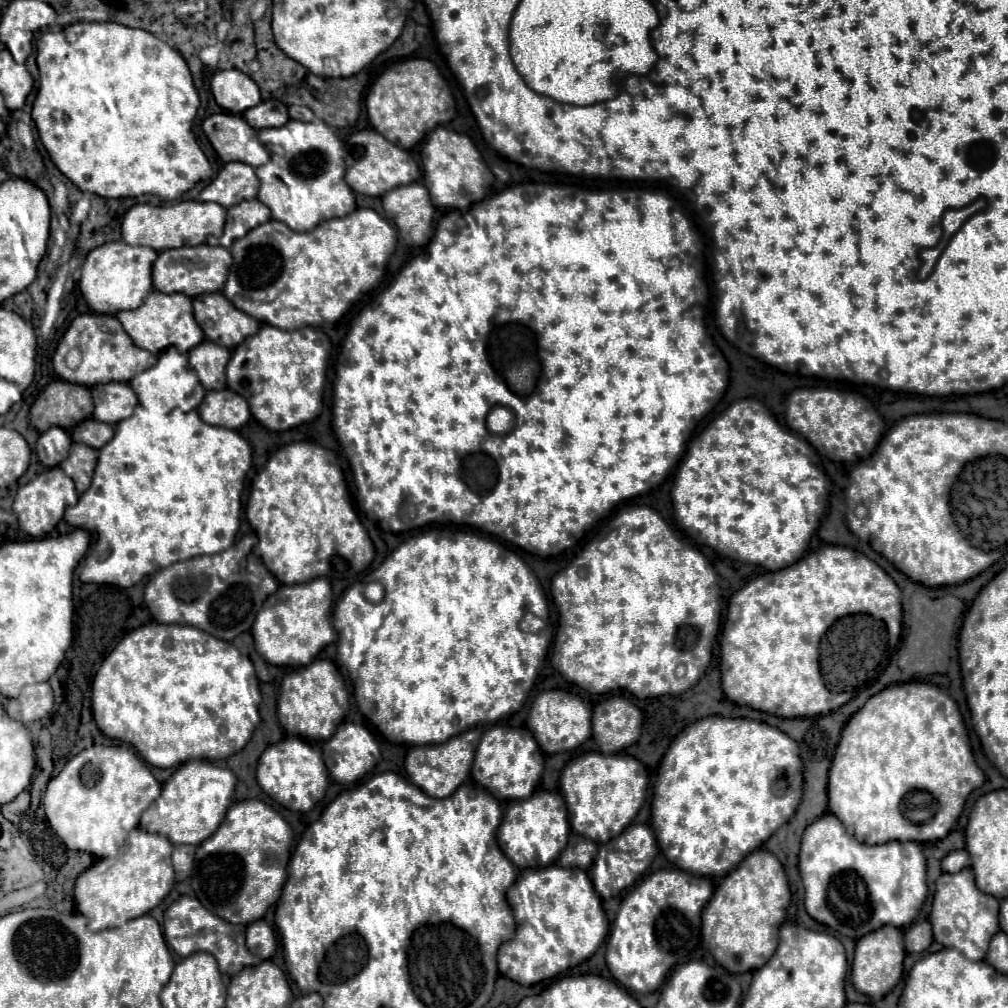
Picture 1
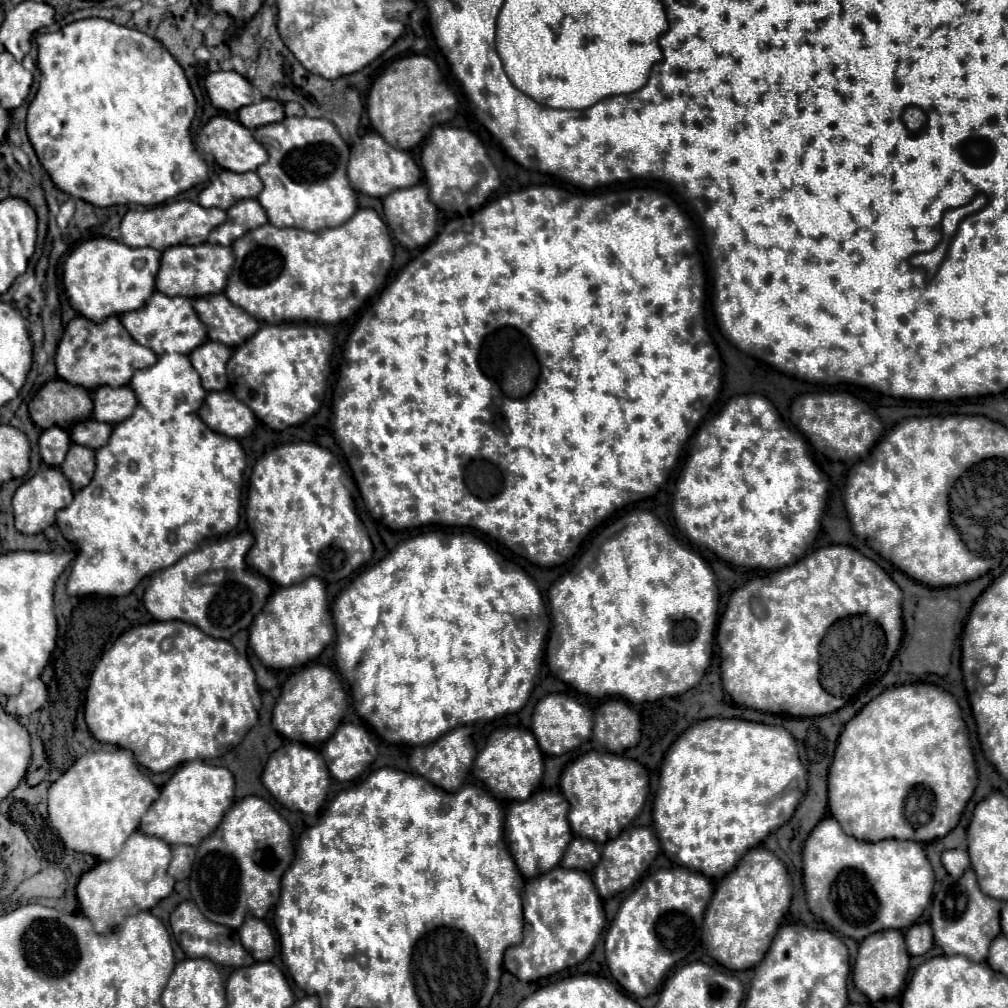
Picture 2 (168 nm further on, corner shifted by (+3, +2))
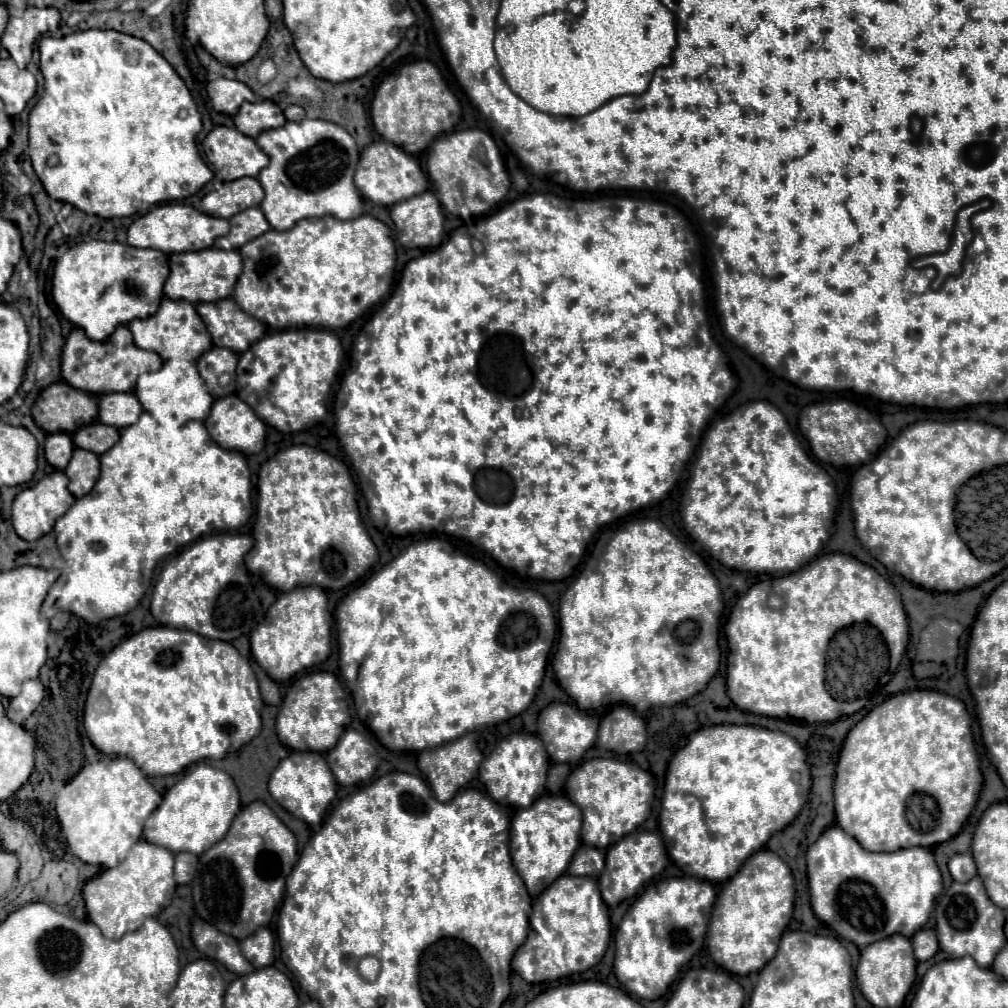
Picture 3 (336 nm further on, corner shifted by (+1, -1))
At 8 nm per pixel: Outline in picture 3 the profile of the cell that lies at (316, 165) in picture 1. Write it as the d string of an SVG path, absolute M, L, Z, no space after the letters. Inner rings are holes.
M304 118L300 122L286 122L278 130L266 130L256 142L270 158L270 164L258 174L258 180L266 192L260 208L274 230L288 230L302 218L330 214L350 220L364 214L362 196L354 186L360 150L356 140L342 126Z

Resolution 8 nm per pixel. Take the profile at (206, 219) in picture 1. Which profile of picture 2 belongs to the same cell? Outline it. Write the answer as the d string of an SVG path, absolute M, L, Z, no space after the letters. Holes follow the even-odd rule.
M172 201L142 211L136 209L128 211L120 223L120 235L122 235L122 243L126 243L128 247L152 247L164 251L176 243L188 243L188 245L204 243L208 239L208 233L216 225L224 223L224 219L226 219L226 211L218 207L204 209L194 201Z

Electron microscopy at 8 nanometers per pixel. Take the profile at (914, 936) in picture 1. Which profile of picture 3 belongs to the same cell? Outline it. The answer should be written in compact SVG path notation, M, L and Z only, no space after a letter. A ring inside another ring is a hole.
M918 930L918 934L914 934L914 938L912 938L912 946L914 946L914 954L920 962L930 960L938 952L936 932L934 930Z

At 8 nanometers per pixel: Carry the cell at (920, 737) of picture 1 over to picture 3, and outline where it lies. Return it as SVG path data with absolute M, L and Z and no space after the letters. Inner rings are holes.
M912 690L912 692L900 692L892 698L888 698L886 702L882 702L880 706L876 706L866 718L862 718L846 736L844 740L844 748L836 766L836 778L834 778L834 804L836 804L836 824L846 830L850 836L854 836L860 846L868 852L896 852L900 848L912 848L912 846L936 846L940 842L946 842L950 838L954 838L962 824L966 822L966 818L970 816L972 808L976 806L980 788L982 788L982 774L980 774L980 766L978 766L978 756L976 753L975 743L972 740L972 732L970 732L970 716L966 712L966 706L956 700L950 698L948 694L942 692L934 692L934 690Z

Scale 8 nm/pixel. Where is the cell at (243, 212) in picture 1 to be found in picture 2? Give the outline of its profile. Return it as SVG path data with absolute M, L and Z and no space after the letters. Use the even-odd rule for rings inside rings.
M242 199L238 203L234 203L228 211L228 219L214 227L208 241L210 243L220 243L220 245L230 245L232 241L236 241L240 235L268 223L266 211L262 209L262 205L256 199Z

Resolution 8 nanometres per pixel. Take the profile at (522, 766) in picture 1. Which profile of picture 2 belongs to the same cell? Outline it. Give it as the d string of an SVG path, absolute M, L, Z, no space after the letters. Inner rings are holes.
M517 727L492 732L472 767L472 775L484 781L490 791L498 793L498 797L506 797L506 801L528 799L528 795L532 795L532 791L540 785L542 771L544 755L536 743L536 737L532 735L532 731Z

